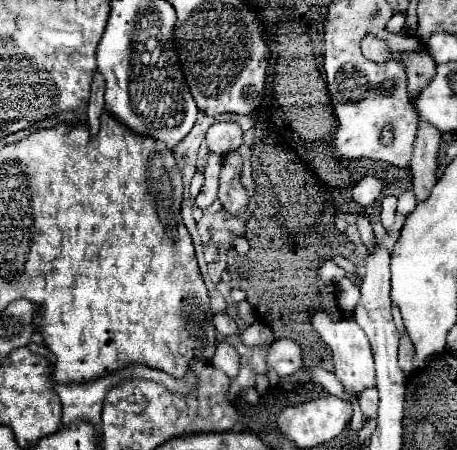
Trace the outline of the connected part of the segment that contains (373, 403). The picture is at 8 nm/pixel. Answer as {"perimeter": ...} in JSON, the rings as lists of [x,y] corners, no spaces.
{"perimeter":[[[367,388],[365,392],[361,392],[359,406],[361,406],[361,412],[367,418],[375,418],[377,416],[377,408],[379,408],[379,392],[377,392],[377,388],[371,388],[371,390]]]}

